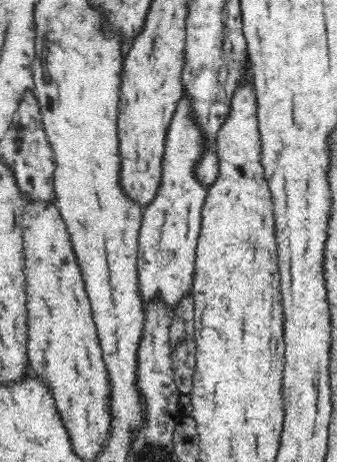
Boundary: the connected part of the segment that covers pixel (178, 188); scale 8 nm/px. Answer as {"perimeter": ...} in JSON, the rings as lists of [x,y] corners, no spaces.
{"perimeter":[[[183,96],[183,98],[179,101],[178,106],[176,106],[176,110],[174,110],[174,116],[170,122],[170,126],[168,126],[168,130],[166,132],[166,140],[164,146],[164,154],[162,160],[162,176],[160,180],[160,186],[158,187],[158,192],[156,192],[154,196],[154,200],[150,202],[146,208],[143,209],[143,219],[141,221],[141,228],[139,230],[139,246],[137,250],[137,273],[138,273],[138,282],[141,285],[141,297],[144,301],[144,306],[154,300],[154,298],[161,298],[163,303],[166,303],[172,310],[181,302],[182,298],[193,290],[193,274],[194,274],[194,262],[196,256],[196,247],[198,236],[200,236],[201,230],[201,222],[202,222],[202,204],[204,204],[204,200],[206,198],[207,189],[196,177],[196,166],[198,166],[198,162],[200,162],[200,158],[202,158],[203,146],[205,145],[205,136],[201,134],[201,130],[197,127],[193,119],[193,114],[190,106],[190,99]]]}

